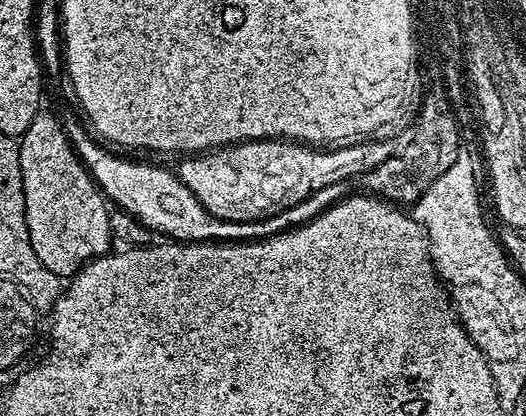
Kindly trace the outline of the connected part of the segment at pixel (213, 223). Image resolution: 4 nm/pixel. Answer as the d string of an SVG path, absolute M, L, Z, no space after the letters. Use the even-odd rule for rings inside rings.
M79 125L70 126L69 129L75 152L78 153L80 161L87 166L87 172L94 177L95 184L103 190L108 202L114 203L129 215L133 215L156 234L164 233L167 236L164 238L174 239L179 243L211 243L216 239L223 243L242 243L274 237L280 231L296 228L310 221L311 218L319 216L326 209L340 205L353 193L351 181L338 181L317 191L306 201L297 203L297 207L289 211L281 211L276 217L267 217L264 221L222 221L209 215L209 211L201 207L199 200L189 191L189 187L181 184L174 172L166 173L155 165L138 165L135 161L114 157L113 154L106 153L98 145L100 142L90 132L88 133Z

